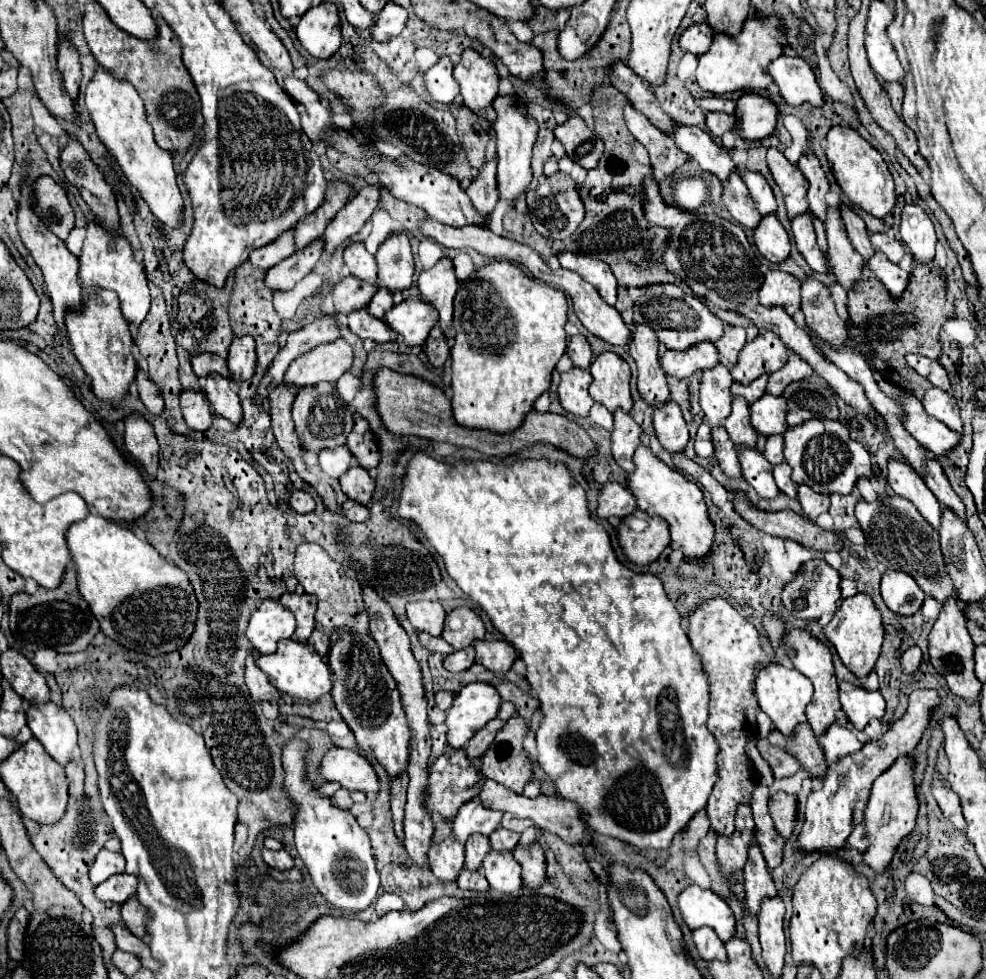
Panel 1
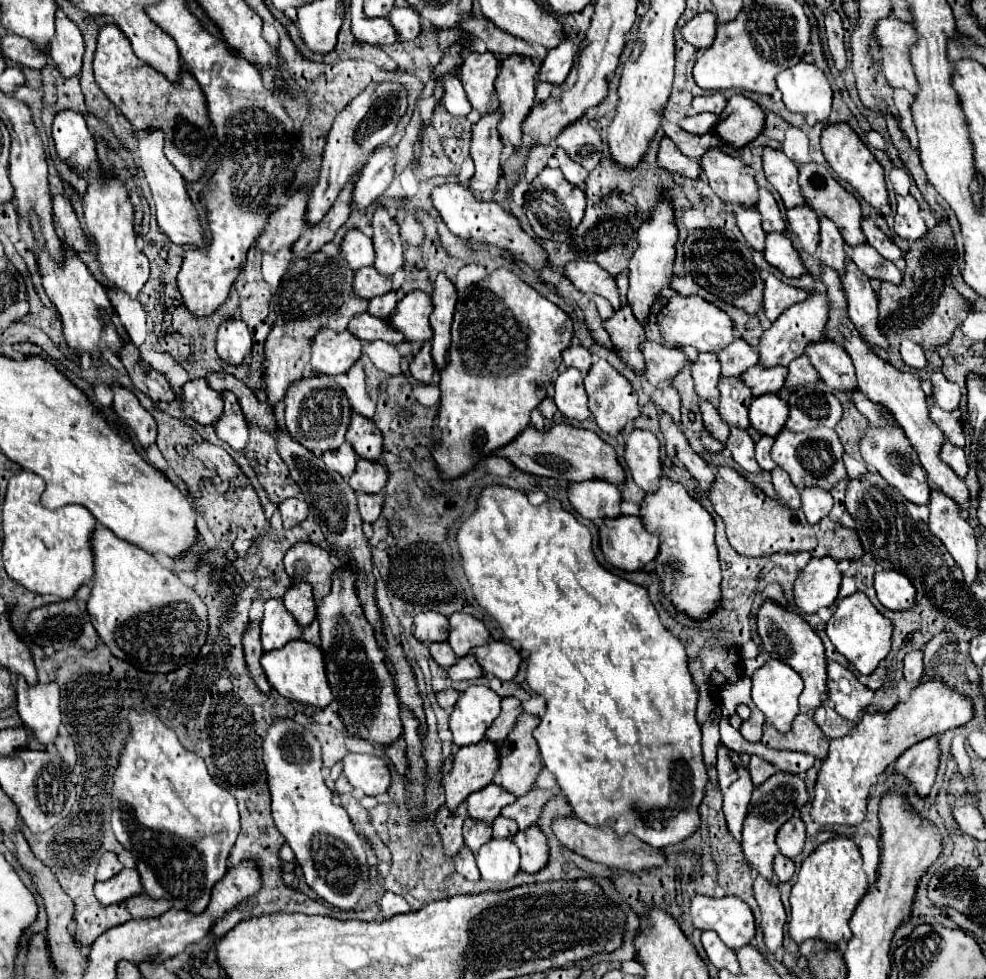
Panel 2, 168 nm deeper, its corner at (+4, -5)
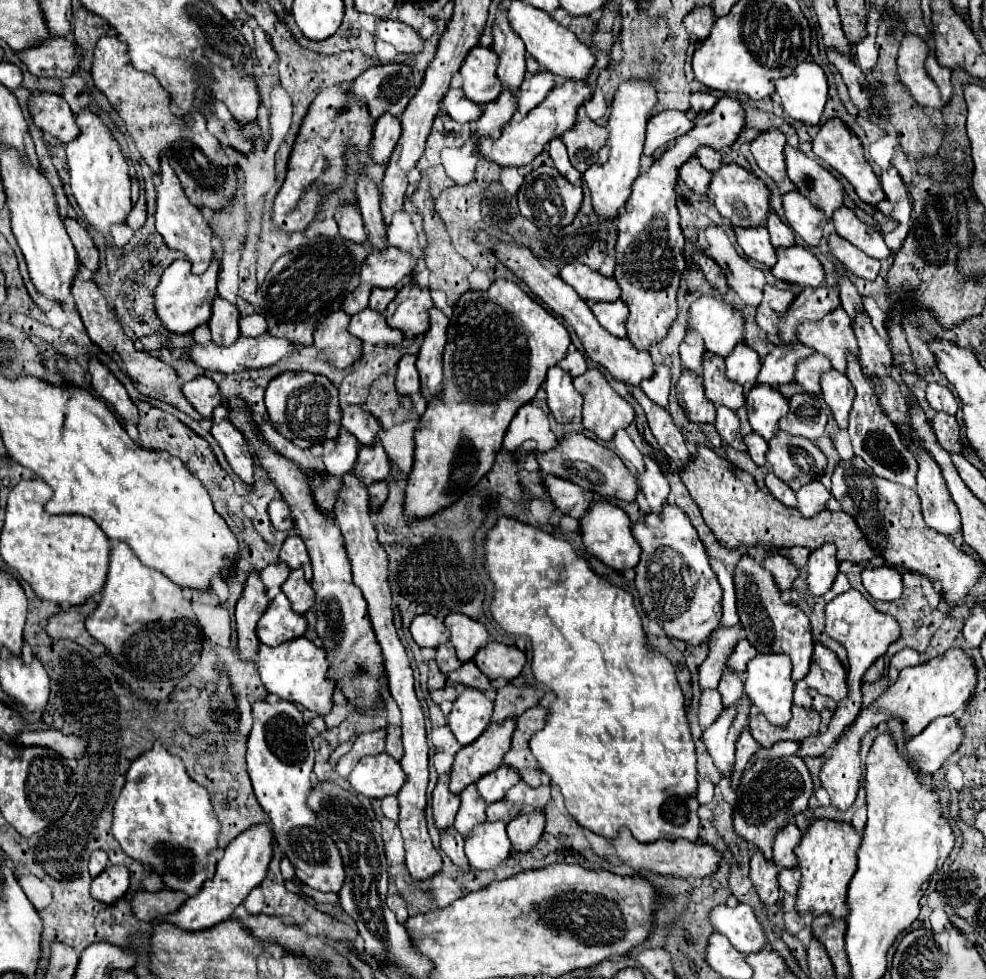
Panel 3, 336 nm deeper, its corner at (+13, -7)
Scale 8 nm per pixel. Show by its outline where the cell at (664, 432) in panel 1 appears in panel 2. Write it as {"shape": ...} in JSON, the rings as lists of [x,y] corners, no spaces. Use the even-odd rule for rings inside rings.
{"shape":[[[666,386],[662,390],[656,390],[650,400],[658,406],[660,412],[670,414],[672,420],[676,420],[676,424],[680,424],[680,396],[672,386]]]}

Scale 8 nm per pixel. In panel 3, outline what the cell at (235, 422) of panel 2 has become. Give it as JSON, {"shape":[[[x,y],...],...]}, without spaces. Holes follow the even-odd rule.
{"shape":[[[225,418],[221,422],[213,422],[211,428],[213,438],[219,442],[223,448],[227,462],[231,470],[249,486],[253,486],[253,470],[255,470],[255,460],[253,454],[249,452],[249,446],[243,438],[243,434]]]}

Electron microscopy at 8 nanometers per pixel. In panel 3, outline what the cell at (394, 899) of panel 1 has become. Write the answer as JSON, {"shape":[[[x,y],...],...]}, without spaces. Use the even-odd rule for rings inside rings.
{"shape":[[[397,894],[389,896],[389,898],[387,898],[387,906],[397,914],[397,920],[399,920],[401,924],[405,924],[405,922],[407,922],[407,918],[409,918],[407,902],[405,902],[401,896],[397,896]]]}

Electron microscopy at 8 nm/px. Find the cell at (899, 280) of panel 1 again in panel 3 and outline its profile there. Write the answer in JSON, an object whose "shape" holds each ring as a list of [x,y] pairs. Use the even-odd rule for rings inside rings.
{"shape":[[[831,232],[827,236],[827,246],[829,246],[829,254],[833,258],[837,258],[837,262],[841,262],[845,266],[845,270],[849,270],[853,276],[863,278],[863,280],[877,278],[877,274],[881,270],[881,262],[863,254],[851,242],[845,242],[837,232]]]}

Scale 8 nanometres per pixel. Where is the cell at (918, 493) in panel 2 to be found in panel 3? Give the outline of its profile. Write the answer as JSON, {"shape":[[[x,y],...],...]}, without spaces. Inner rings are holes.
{"shape":[[[849,358],[847,360],[847,372],[845,372],[845,376],[849,378],[849,382],[855,388],[855,402],[853,402],[853,408],[851,408],[851,414],[849,414],[849,428],[847,428],[849,436],[851,436],[851,442],[853,442],[855,454],[861,456],[873,468],[873,472],[877,476],[881,476],[885,480],[891,480],[891,482],[897,482],[897,484],[901,484],[905,488],[915,488],[915,484],[917,484],[915,482],[917,460],[903,446],[897,428],[881,412],[877,396],[875,396],[871,384],[861,374],[861,366],[859,366],[857,358]]]}

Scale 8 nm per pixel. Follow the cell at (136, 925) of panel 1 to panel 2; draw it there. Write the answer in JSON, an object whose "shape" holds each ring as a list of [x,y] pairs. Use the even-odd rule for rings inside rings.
{"shape":[[[138,894],[126,900],[126,908],[132,918],[158,918],[170,910],[166,900],[150,900],[146,894]]]}

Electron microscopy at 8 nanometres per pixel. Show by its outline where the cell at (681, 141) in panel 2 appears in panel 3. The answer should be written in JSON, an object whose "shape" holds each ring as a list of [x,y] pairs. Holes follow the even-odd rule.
{"shape":[[[703,146],[703,148],[697,150],[697,158],[699,158],[701,164],[703,164],[707,170],[711,170],[711,172],[719,170],[719,164],[723,164],[723,162],[721,162],[721,154],[719,154],[717,150],[713,150],[713,148],[707,148],[707,146]]]}

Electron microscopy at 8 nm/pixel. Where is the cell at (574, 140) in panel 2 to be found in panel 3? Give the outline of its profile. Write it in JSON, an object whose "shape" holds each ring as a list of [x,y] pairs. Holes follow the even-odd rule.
{"shape":[[[581,106],[577,110],[577,122],[571,130],[567,130],[563,136],[563,142],[569,150],[571,164],[583,174],[589,166],[597,162],[599,150],[607,144],[607,130],[599,124],[595,124]]]}

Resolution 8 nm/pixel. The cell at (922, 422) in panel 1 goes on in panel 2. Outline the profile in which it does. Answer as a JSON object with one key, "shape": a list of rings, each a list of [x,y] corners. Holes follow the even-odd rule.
{"shape":[[[948,438],[944,440],[942,448],[940,448],[940,458],[960,476],[964,478],[966,476],[966,470],[968,470],[968,464],[966,464],[966,454],[964,454],[964,448],[960,446],[954,446]]]}

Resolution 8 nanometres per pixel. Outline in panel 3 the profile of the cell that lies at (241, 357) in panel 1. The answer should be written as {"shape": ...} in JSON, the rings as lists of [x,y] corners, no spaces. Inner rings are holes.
{"shape":[[[215,296],[213,314],[209,320],[211,338],[219,346],[231,346],[239,338],[239,310],[235,304]]]}

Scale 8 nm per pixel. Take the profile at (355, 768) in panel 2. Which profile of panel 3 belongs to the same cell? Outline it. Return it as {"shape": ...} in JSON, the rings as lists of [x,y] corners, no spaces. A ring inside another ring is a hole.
{"shape":[[[387,752],[365,756],[359,760],[355,770],[349,774],[349,782],[355,792],[369,798],[385,798],[397,794],[397,790],[407,782],[401,764]]]}

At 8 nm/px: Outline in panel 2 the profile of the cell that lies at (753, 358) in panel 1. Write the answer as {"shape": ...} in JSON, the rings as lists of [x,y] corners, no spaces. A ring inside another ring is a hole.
{"shape":[[[826,294],[808,296],[804,302],[788,308],[786,312],[780,314],[780,318],[776,322],[770,324],[768,330],[762,332],[760,342],[758,342],[758,354],[760,354],[758,364],[764,368],[788,366],[794,358],[804,354],[804,348],[810,342],[816,342],[824,336],[826,320],[828,320],[828,298],[826,298]]]}

